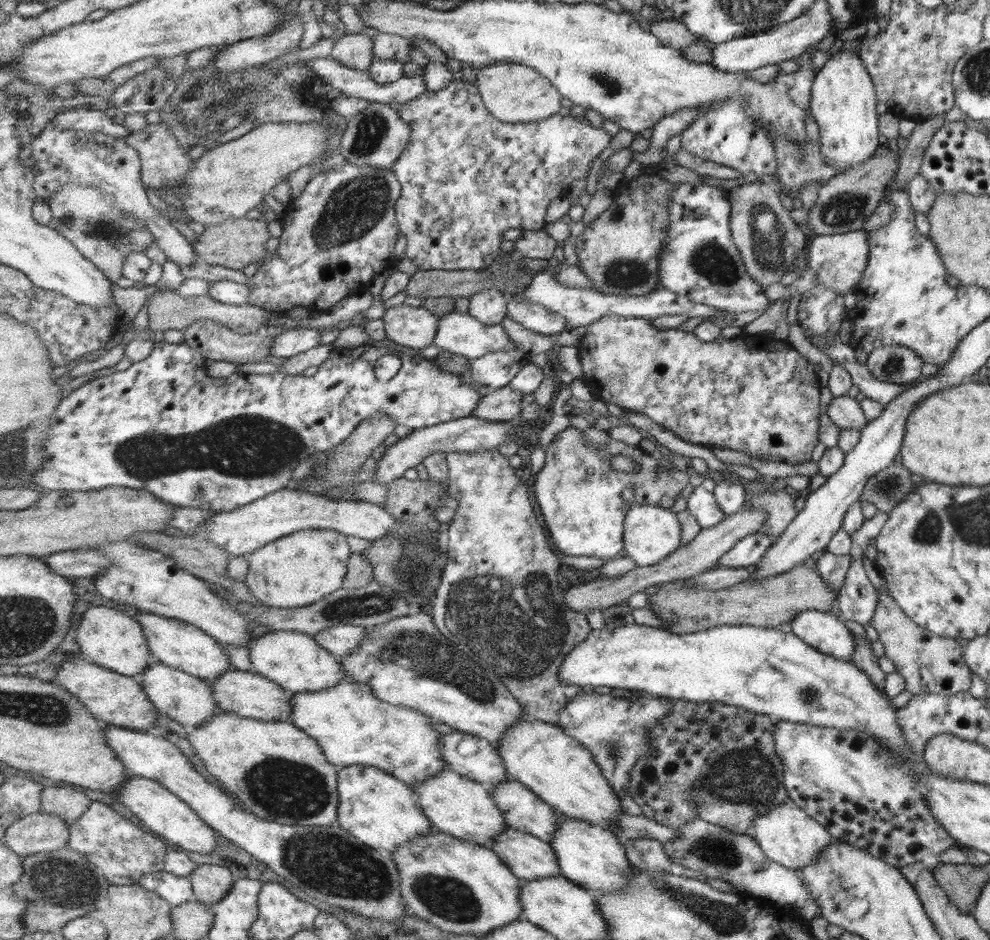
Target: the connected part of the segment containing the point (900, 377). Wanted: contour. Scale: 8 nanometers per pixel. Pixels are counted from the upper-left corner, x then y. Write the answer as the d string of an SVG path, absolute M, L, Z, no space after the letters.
M906 346L875 347L866 356L864 365L883 382L911 384L921 377L922 360Z

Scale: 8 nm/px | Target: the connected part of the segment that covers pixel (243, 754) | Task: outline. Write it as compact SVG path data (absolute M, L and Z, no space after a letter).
M217 713L207 722L188 729L188 742L206 770L250 812L279 824L329 826L337 824L338 772L343 766L327 761L322 746L307 731L289 721L262 721L237 713Z

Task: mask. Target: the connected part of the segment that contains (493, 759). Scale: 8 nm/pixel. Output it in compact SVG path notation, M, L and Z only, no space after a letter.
M454 731L442 736L440 746L442 756L447 761L446 770L489 786L511 781L498 747L484 738Z

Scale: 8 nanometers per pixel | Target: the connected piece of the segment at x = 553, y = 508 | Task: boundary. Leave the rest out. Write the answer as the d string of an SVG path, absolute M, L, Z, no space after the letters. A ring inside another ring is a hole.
M572 423L555 435L545 453L544 466L535 474L533 488L542 514L547 518L553 543L563 555L603 560L618 557L626 546L624 532L627 514L631 510L631 504L623 498L625 488L635 490L639 505L670 509L683 488L690 485L687 472L659 466L658 460L644 452L638 444L629 445L611 439L604 446L594 446L586 442L584 431ZM620 454L639 461L640 471L617 470L612 460Z

